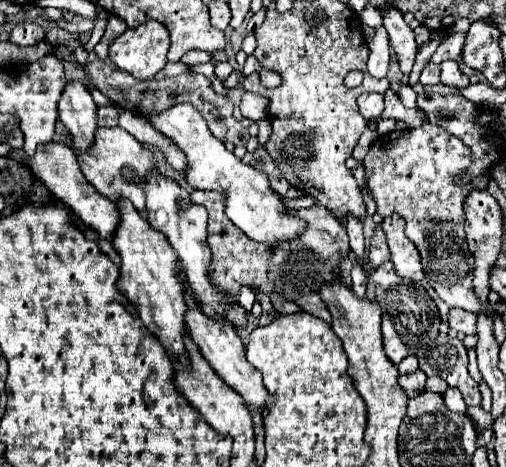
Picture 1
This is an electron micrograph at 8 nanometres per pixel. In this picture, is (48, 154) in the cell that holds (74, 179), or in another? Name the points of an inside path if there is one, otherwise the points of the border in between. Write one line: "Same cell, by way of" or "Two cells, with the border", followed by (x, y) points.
Same cell, by way of (65, 162)

